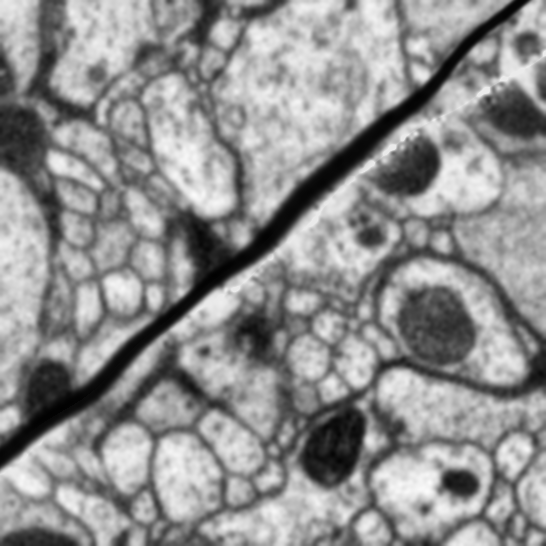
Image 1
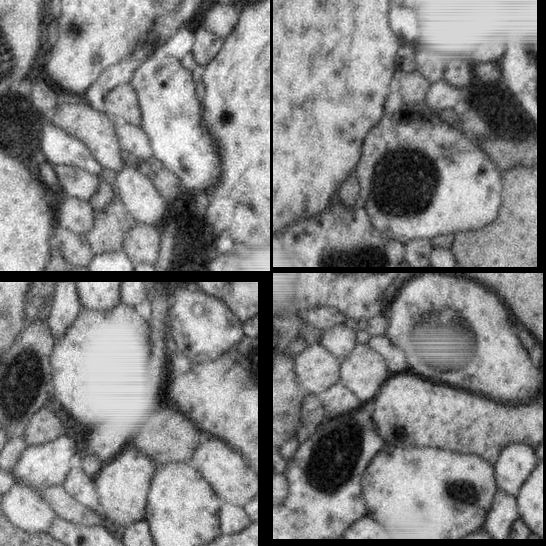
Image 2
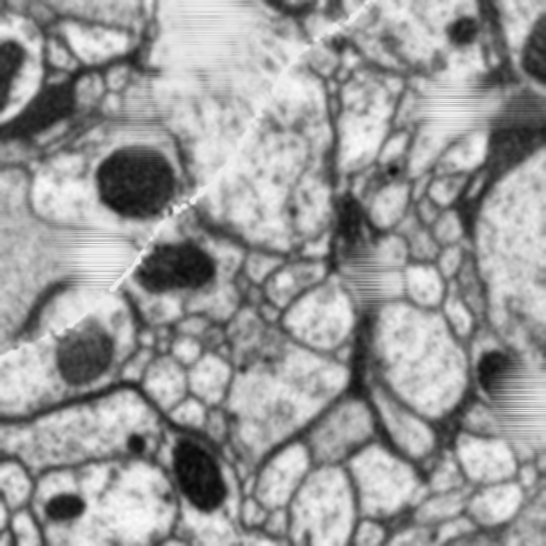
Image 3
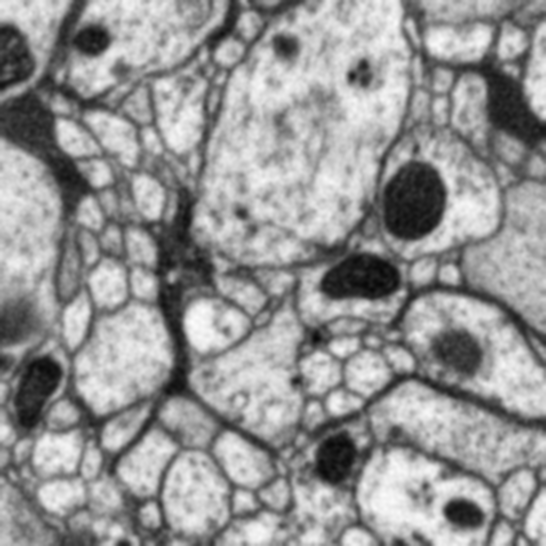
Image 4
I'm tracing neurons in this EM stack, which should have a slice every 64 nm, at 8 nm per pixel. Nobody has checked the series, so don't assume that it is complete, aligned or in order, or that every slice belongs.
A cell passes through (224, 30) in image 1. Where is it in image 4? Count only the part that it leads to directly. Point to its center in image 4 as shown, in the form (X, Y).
(250, 24)

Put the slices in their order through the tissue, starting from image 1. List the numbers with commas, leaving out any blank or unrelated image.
1, 2, 3, 4

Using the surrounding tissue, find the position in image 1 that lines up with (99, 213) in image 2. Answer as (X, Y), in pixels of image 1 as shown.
(106, 230)

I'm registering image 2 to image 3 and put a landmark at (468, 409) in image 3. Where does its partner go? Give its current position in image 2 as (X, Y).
(56, 417)

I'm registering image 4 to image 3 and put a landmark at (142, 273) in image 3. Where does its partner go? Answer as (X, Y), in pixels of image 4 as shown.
(389, 282)

